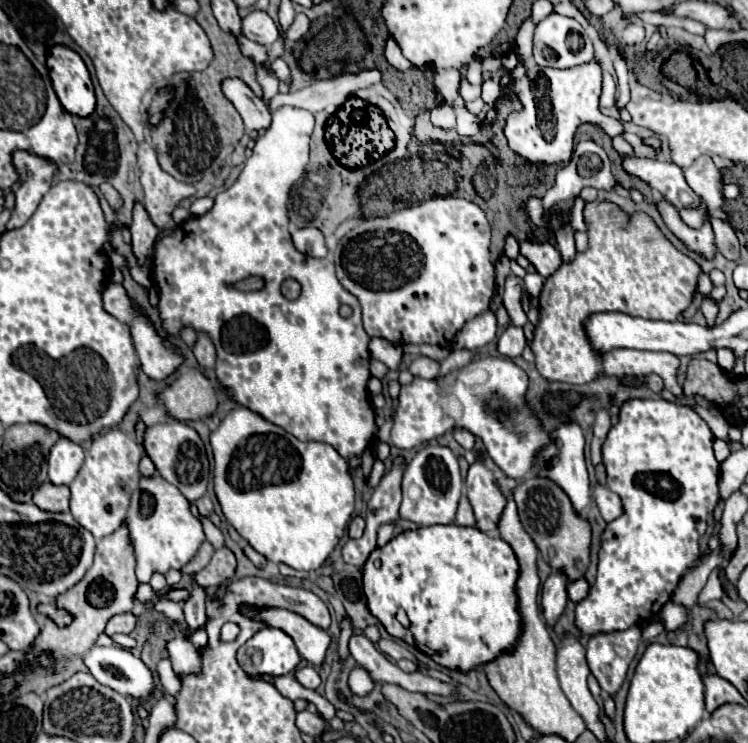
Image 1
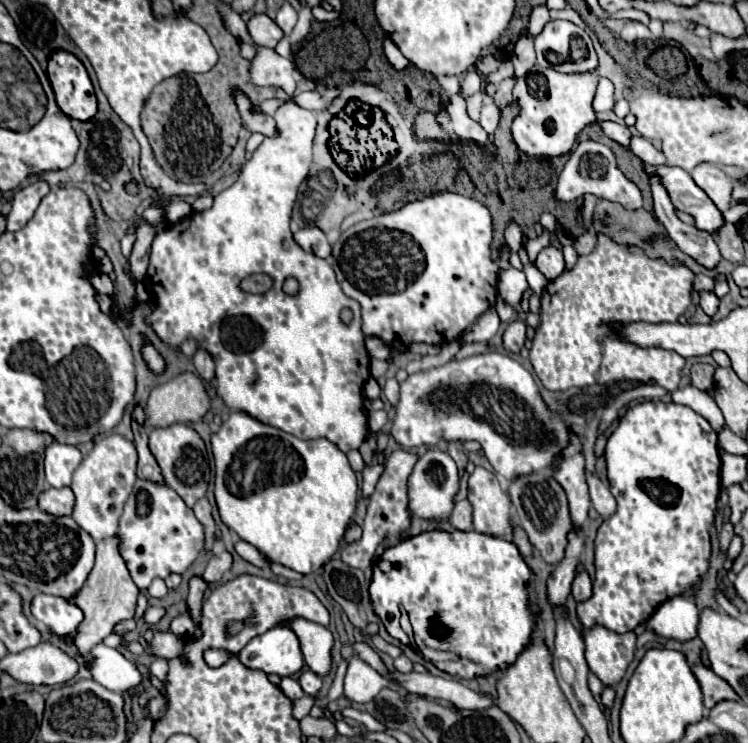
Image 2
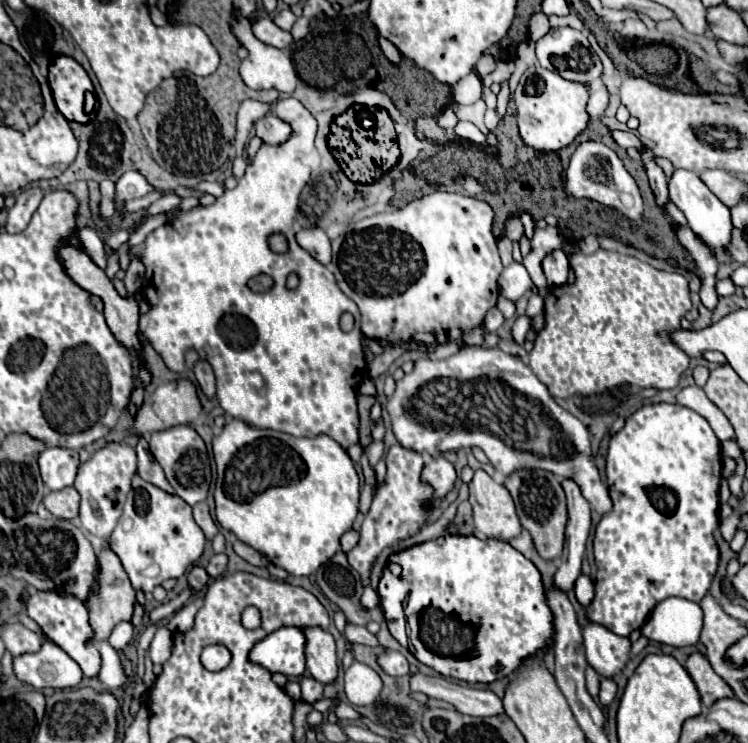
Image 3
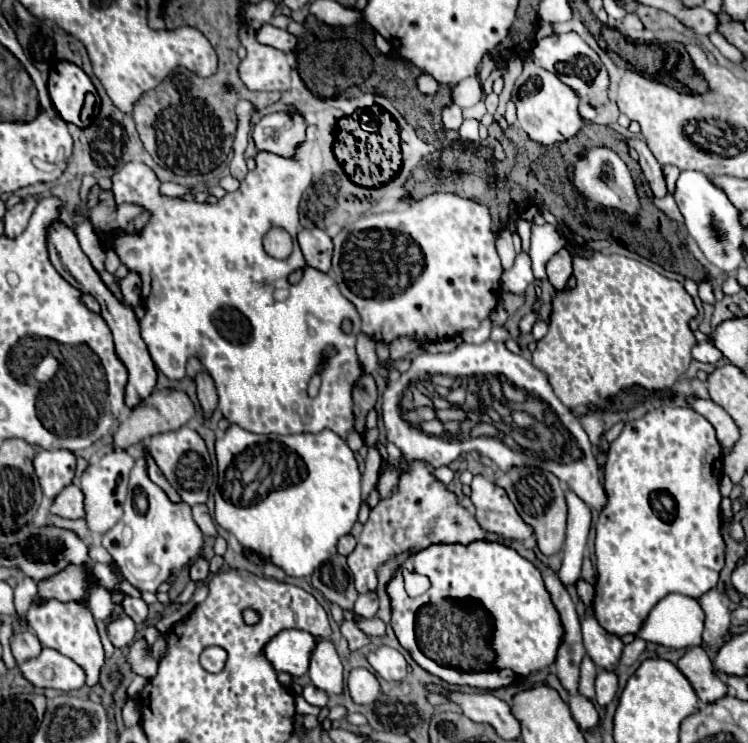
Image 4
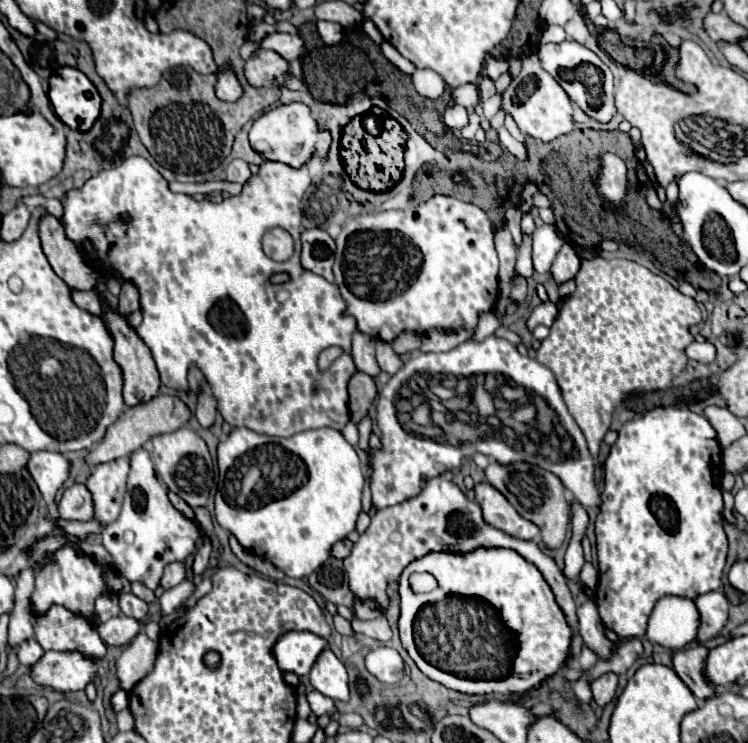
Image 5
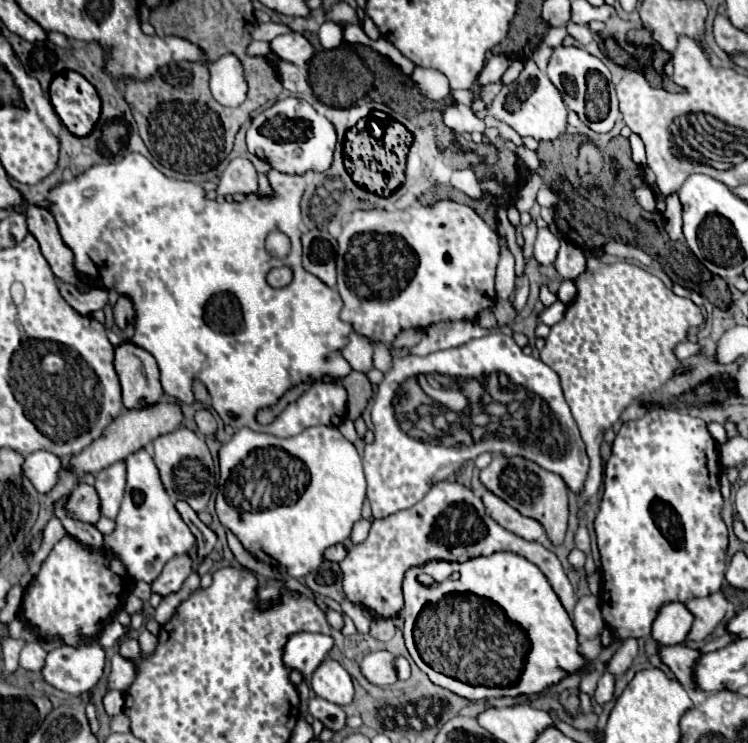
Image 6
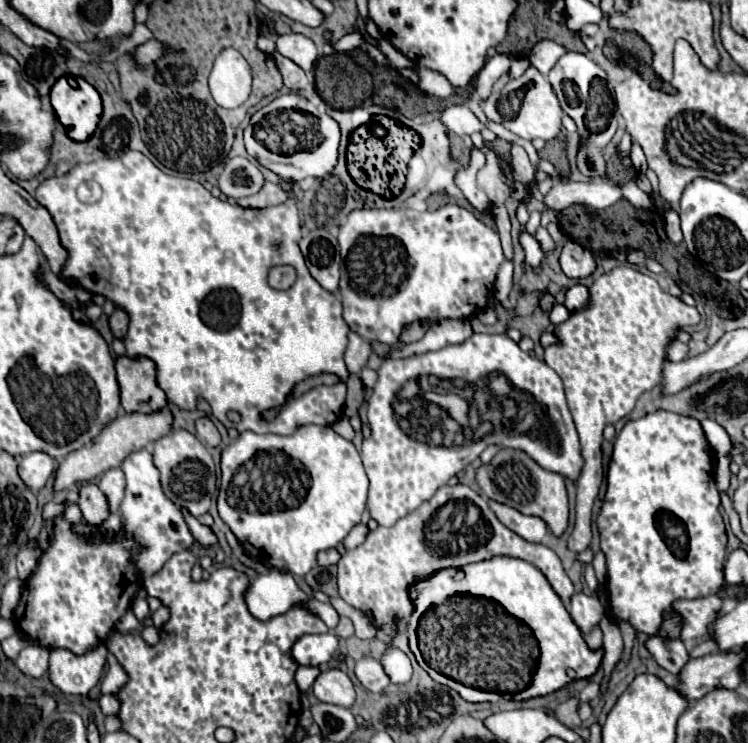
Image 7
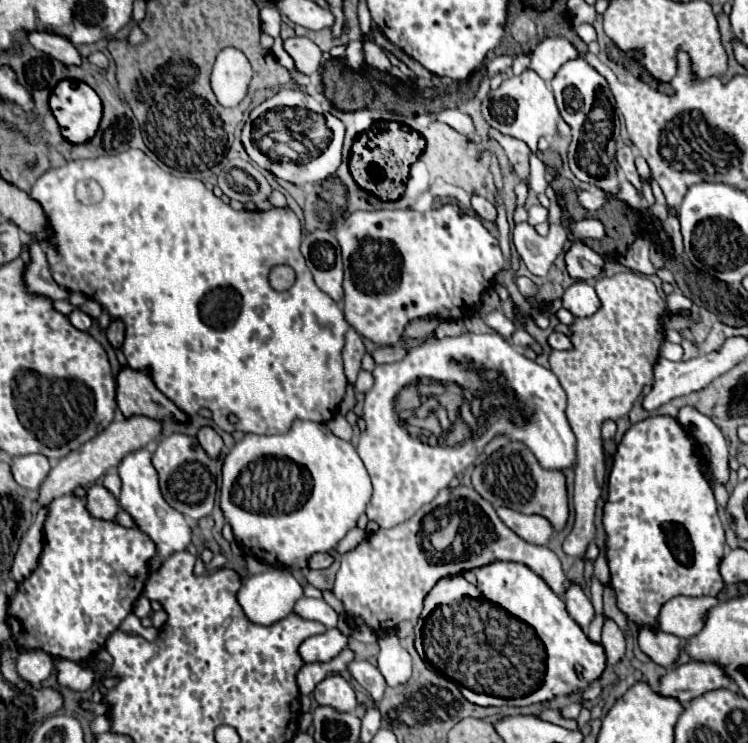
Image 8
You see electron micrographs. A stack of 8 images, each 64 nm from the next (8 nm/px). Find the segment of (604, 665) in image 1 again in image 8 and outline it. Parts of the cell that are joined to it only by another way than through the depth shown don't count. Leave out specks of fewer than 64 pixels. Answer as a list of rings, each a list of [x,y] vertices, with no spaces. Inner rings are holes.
[[[570,582],[570,588],[564,592],[564,602],[566,602],[568,614],[570,614],[582,628],[588,628],[590,620],[594,618],[594,608],[592,608],[592,602],[588,600],[588,596],[584,594],[584,590],[580,588],[580,584]]]

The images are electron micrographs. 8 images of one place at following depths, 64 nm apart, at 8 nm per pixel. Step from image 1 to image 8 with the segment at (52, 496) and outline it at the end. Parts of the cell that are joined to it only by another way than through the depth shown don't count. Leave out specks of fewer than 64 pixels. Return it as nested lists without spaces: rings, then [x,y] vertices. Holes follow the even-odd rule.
[[[104,486],[88,488],[86,504],[88,504],[88,512],[92,512],[92,516],[102,520],[114,520],[116,514],[122,510],[118,498],[112,492],[108,492]]]

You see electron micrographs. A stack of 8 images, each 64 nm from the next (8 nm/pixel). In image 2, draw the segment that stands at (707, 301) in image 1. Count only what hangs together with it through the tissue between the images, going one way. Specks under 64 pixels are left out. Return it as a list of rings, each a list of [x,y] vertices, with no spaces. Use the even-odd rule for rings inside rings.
[[[700,292],[700,306],[708,316],[714,316],[718,310],[718,296],[714,292]]]

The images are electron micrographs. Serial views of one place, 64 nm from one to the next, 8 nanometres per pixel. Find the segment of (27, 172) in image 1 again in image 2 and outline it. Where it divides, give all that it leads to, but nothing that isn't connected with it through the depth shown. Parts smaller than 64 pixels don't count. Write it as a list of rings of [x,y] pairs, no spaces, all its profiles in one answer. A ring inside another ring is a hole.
[[[34,182],[34,184],[28,184],[22,190],[18,190],[12,200],[12,210],[6,218],[6,222],[8,222],[6,230],[16,232],[16,230],[24,228],[28,224],[28,220],[34,216],[40,200],[48,194],[48,190],[50,188],[46,182]]]

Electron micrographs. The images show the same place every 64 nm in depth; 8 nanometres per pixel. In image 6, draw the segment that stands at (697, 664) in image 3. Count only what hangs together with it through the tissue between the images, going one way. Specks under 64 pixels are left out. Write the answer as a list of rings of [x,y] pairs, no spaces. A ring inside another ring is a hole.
[[[674,644],[674,646],[660,646],[658,654],[660,654],[660,660],[672,670],[676,680],[684,688],[692,688],[692,664],[700,656],[700,652],[684,644]]]

